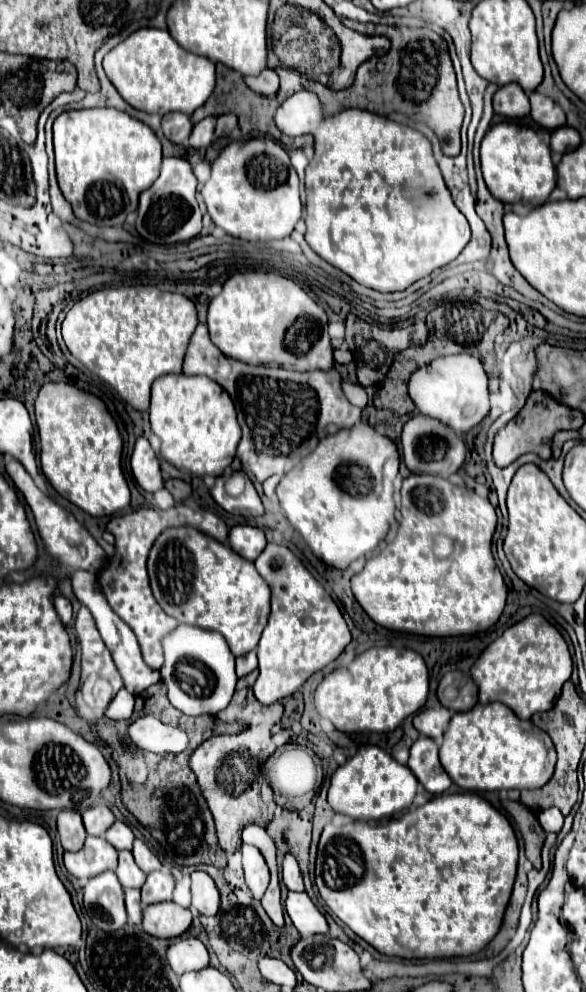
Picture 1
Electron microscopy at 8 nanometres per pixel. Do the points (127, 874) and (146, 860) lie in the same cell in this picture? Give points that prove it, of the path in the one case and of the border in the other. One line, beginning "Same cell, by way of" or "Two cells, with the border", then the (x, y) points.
Two cells, with the border (132, 851), (138, 868), (140, 870), (143, 870), (147, 875)

